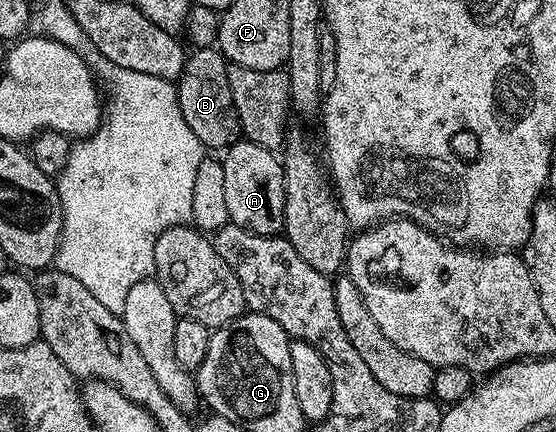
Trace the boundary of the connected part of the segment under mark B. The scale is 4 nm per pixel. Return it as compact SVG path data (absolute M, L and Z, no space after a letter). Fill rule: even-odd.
M216 47L193 48L185 57L181 75L175 81L179 110L183 110L183 119L191 126L191 134L199 138L202 149L218 148L224 150L230 144L237 143L241 136L241 123L231 98L229 85L230 65L223 53Z

